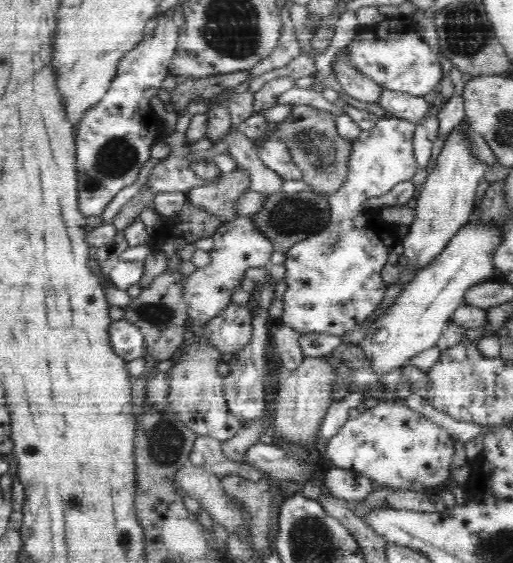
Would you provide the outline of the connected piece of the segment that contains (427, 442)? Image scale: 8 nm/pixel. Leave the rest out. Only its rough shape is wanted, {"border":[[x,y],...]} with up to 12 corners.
{"border":[[391,399],[330,440],[333,466],[389,490],[443,485],[451,437]]}

